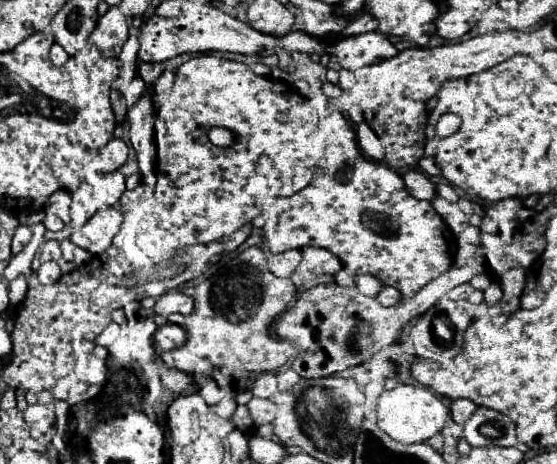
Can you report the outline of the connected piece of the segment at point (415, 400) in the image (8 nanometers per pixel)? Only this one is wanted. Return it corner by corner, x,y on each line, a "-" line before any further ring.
399,383
395,389
383,391
379,395
377,419
379,419
379,427
385,433
389,433
393,439
403,443
415,443
429,439
443,427
447,419
447,407
441,403
441,399
433,389
427,389
417,383

